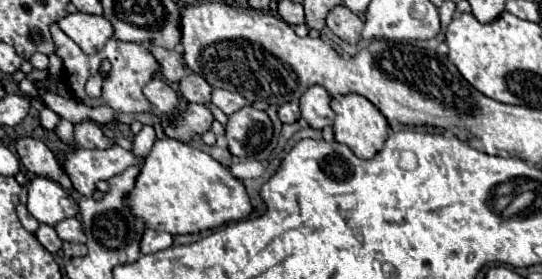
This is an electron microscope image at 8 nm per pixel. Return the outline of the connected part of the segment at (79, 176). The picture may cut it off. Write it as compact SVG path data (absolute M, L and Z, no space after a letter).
M114 145L110 149L78 149L62 155L62 163L78 193L90 197L98 181L120 175L130 165L142 165L144 157L136 157L132 149Z

